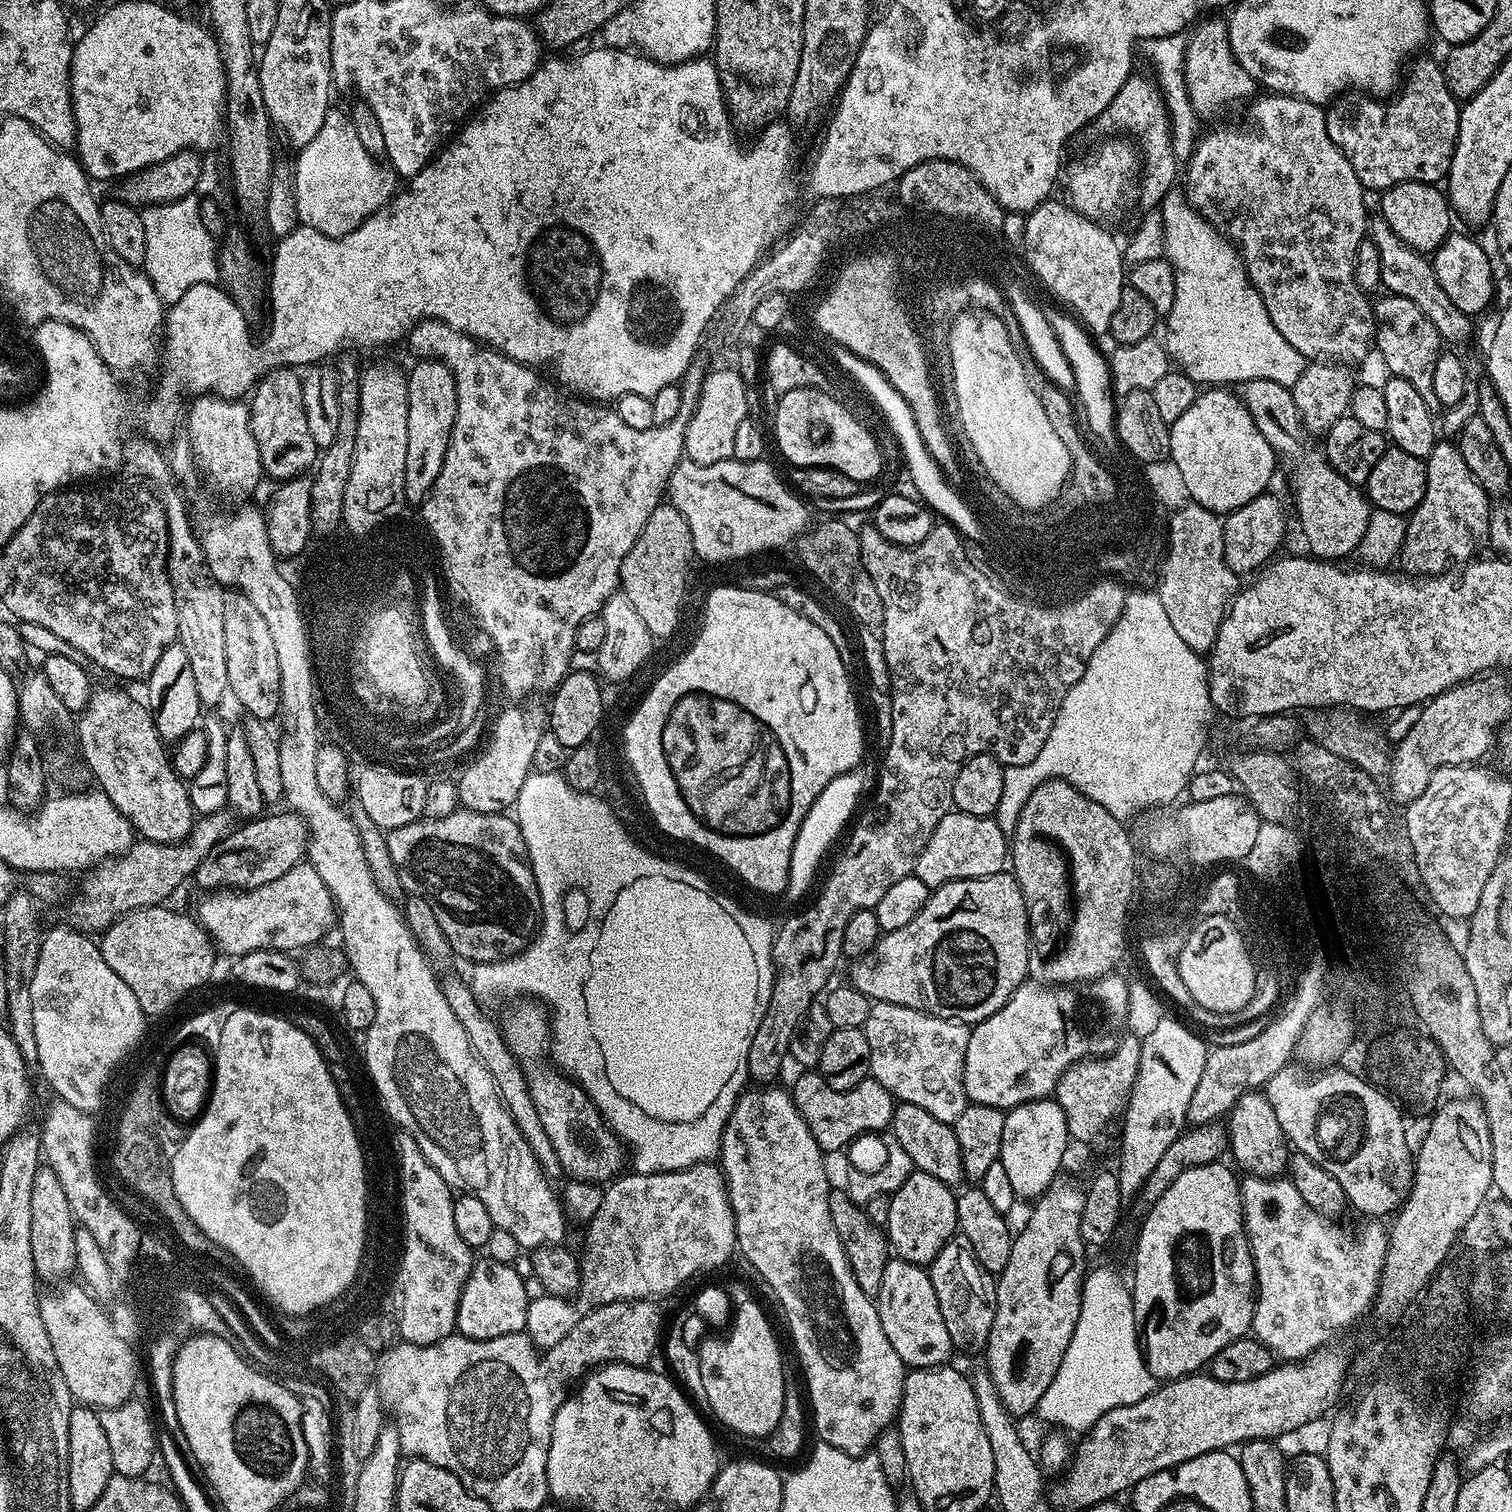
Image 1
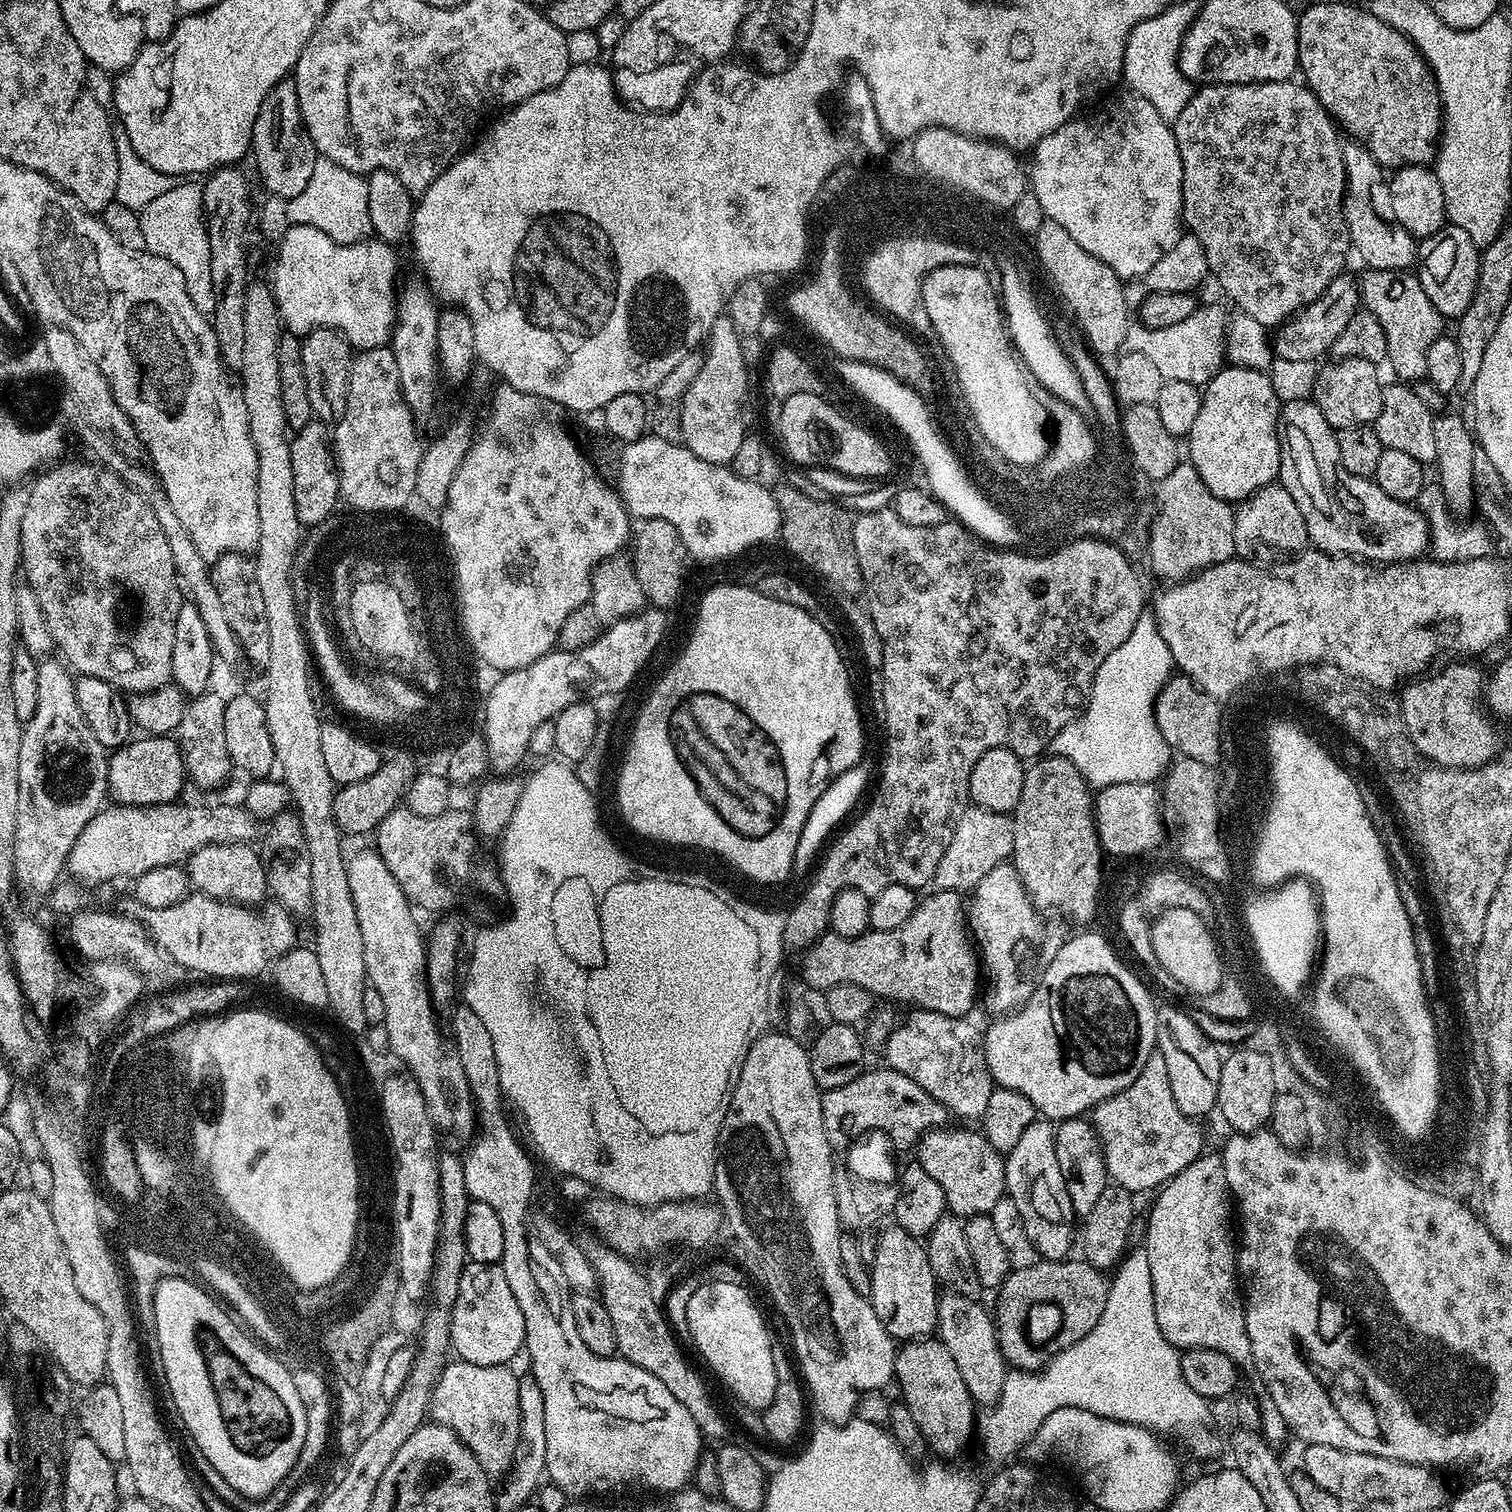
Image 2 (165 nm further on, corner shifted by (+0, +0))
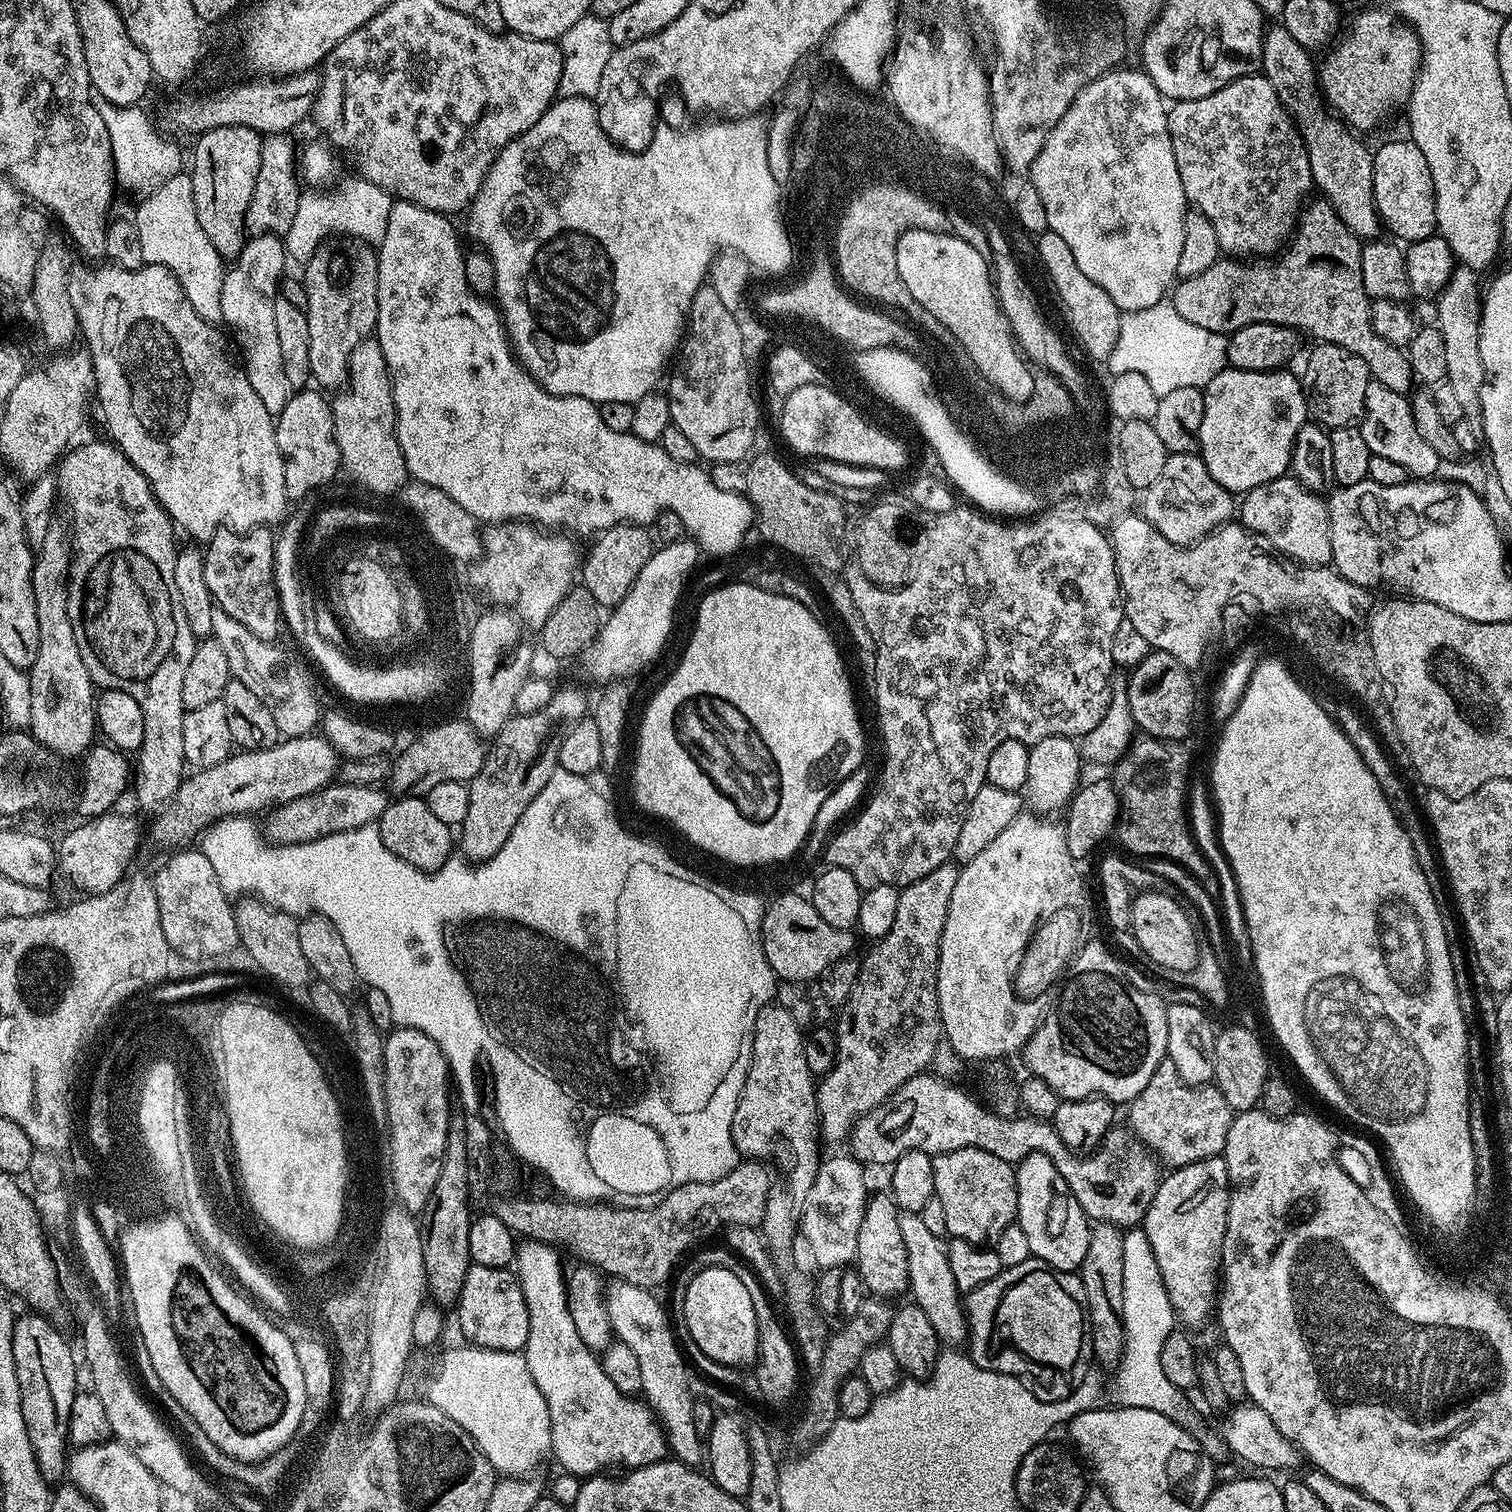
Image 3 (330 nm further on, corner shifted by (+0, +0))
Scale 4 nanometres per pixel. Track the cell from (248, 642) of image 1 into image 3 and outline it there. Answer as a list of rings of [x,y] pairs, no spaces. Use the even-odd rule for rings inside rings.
[[[222,528],[207,541],[203,549],[206,586],[210,590],[215,607],[230,614],[230,618],[234,618],[237,622],[242,622],[246,630],[254,634],[260,632],[263,640],[275,641],[277,636],[272,632],[272,610],[266,610],[266,614],[258,614],[256,594],[248,594],[248,540],[240,538],[246,538],[246,532],[234,532],[231,528]]]

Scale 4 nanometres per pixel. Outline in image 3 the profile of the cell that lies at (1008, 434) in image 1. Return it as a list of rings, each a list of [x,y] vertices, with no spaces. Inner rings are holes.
[[[911,228],[902,233],[897,242],[898,274],[915,301],[934,314],[945,333],[961,345],[964,356],[976,356],[976,364],[1000,384],[1004,396],[1008,392],[1012,392],[1012,396],[1025,396],[1030,389],[1030,382],[1023,373],[1025,357],[1000,309],[989,261],[987,264],[980,252],[979,247],[950,233]],[[948,264],[952,268],[972,268],[965,274],[964,284],[948,284]]]

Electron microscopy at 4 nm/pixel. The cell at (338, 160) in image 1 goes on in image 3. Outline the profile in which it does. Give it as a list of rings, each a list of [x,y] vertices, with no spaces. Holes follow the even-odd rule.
[[[363,187],[342,188],[334,194],[318,192],[310,199],[302,198],[298,214],[294,214],[290,230],[283,239],[287,257],[293,261],[307,262],[324,241],[337,235],[352,236],[364,243],[378,244],[385,236],[394,198],[381,188]]]

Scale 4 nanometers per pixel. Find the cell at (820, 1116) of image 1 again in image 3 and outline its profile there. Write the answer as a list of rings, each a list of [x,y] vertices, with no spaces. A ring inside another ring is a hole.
[[[921,1074],[910,1078],[888,1100],[884,1100],[874,1110],[870,1110],[852,1128],[850,1137],[851,1155],[855,1156],[861,1164],[885,1164],[891,1166],[896,1163],[902,1154],[910,1150],[922,1150],[939,1154],[953,1152],[963,1148],[977,1148],[994,1154],[994,1158],[1002,1158],[1010,1165],[1017,1165],[1032,1152],[1041,1152],[1054,1162],[1058,1174],[1066,1182],[1068,1189],[1074,1194],[1074,1198],[1082,1206],[1082,1210],[1088,1215],[1089,1221],[1101,1224],[1114,1224],[1121,1230],[1127,1230],[1139,1225],[1144,1215],[1150,1210],[1150,1202],[1154,1202],[1154,1194],[1158,1190],[1162,1179],[1162,1164],[1154,1155],[1151,1148],[1146,1147],[1127,1126],[1113,1126],[1111,1130],[1101,1138],[1100,1143],[1087,1154],[1077,1154],[1068,1148],[1058,1138],[1058,1134],[1047,1120],[1038,1120],[1027,1114],[1017,1115],[1015,1118],[998,1116],[989,1110],[979,1099],[971,1100],[960,1088],[955,1088],[947,1079],[936,1074]]]

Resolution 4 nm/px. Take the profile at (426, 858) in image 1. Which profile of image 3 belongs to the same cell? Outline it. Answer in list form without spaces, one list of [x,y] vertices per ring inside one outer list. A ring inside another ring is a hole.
[[[409,794],[389,802],[379,818],[378,827],[382,842],[386,842],[386,850],[398,854],[398,858],[420,872],[435,872],[453,855],[453,829],[442,822],[442,818],[434,818],[434,814],[430,814],[428,809],[427,799],[419,796]]]

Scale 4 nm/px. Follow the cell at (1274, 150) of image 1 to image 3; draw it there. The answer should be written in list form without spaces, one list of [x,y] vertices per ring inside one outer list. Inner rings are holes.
[[[1262,74],[1243,76],[1222,86],[1222,90],[1218,90],[1206,98],[1175,101],[1168,108],[1168,129],[1174,146],[1174,158],[1178,162],[1178,174],[1182,178],[1184,197],[1188,199],[1189,205],[1195,206],[1200,212],[1206,214],[1206,218],[1210,218],[1210,222],[1214,222],[1214,234],[1218,234],[1218,246],[1221,253],[1232,258],[1268,258],[1279,253],[1285,241],[1293,235],[1301,211],[1309,199],[1308,191],[1313,191],[1314,185],[1310,170],[1310,158],[1304,140],[1300,136],[1300,130],[1296,127],[1296,122],[1292,119],[1291,114],[1282,106],[1274,86],[1270,86],[1267,78]]]

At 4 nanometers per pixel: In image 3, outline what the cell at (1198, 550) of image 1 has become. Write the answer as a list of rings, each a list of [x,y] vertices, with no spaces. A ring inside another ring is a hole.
[[[1174,452],[1166,458],[1162,474],[1154,478],[1149,488],[1143,489],[1142,515],[1154,526],[1162,538],[1175,544],[1197,544],[1203,536],[1229,523],[1234,516],[1234,496],[1226,491],[1206,470],[1204,460],[1196,452]],[[1233,500],[1233,504],[1232,504]]]

